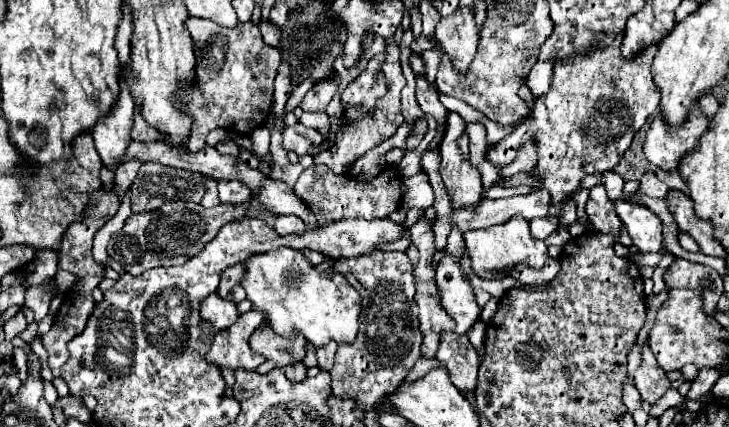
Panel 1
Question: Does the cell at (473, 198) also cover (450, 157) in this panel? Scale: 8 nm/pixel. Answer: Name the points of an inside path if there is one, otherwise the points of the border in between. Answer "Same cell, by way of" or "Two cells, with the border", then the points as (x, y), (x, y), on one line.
Same cell, by way of (461, 183)

